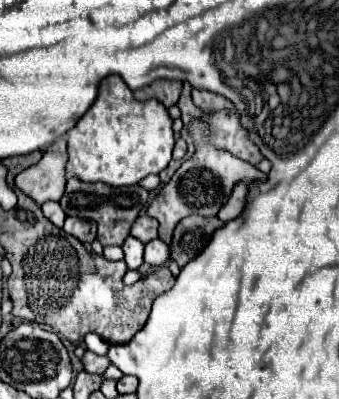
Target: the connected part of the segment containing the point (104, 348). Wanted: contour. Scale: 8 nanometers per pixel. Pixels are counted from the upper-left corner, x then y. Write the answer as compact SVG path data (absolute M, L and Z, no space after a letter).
M90 332L90 334L86 334L86 338L84 338L84 344L86 344L86 348L90 350L90 352L94 352L94 354L100 354L100 356L104 356L106 352L108 352L108 342L104 342L98 334L94 334L94 332Z

